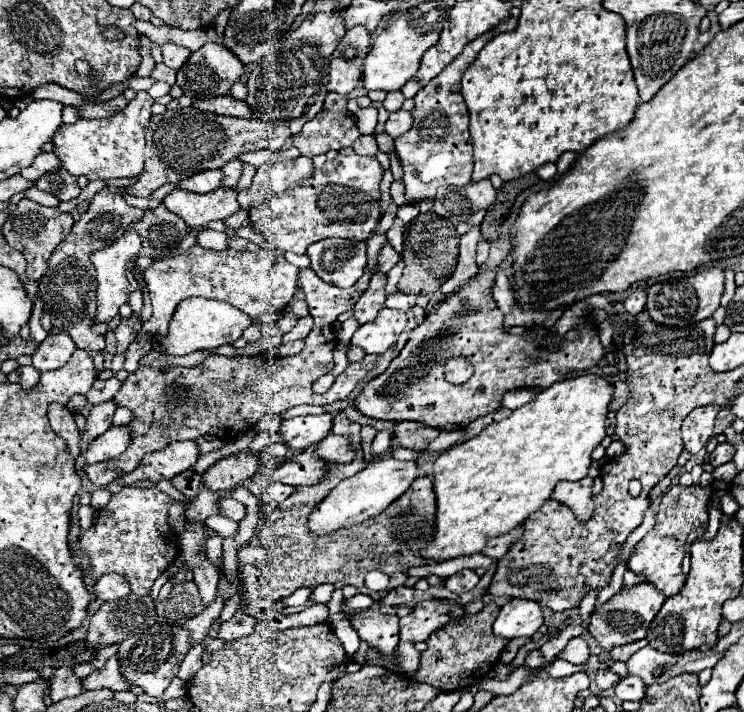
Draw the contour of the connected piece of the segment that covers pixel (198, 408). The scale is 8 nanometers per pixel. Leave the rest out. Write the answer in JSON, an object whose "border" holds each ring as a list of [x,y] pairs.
{"border":[[[306,340],[306,342],[308,344],[298,354],[288,356],[288,358],[276,356],[276,358],[264,360],[262,356],[232,356],[230,358],[230,356],[212,354],[202,364],[198,364],[194,368],[166,366],[166,370],[160,370],[160,368],[152,368],[152,366],[138,366],[138,370],[130,372],[128,378],[124,380],[118,396],[114,396],[118,406],[130,408],[130,412],[134,412],[134,420],[130,424],[126,424],[126,428],[134,430],[134,438],[130,440],[130,448],[126,448],[126,452],[122,456],[118,456],[116,460],[106,460],[100,464],[84,466],[84,472],[88,474],[88,478],[96,486],[106,486],[106,484],[110,484],[110,480],[118,478],[118,474],[134,470],[144,454],[162,450],[174,440],[194,440],[198,436],[210,434],[210,436],[218,436],[224,442],[230,442],[238,436],[238,432],[250,430],[264,414],[282,414],[288,408],[298,406],[298,404],[324,406],[338,400],[344,400],[354,390],[354,386],[363,380],[376,364],[374,354],[364,356],[362,362],[350,363],[344,372],[336,378],[327,393],[317,394],[312,390],[312,384],[314,384],[314,380],[318,380],[322,374],[326,374],[332,368],[334,342],[332,340],[318,340],[318,342]]]}

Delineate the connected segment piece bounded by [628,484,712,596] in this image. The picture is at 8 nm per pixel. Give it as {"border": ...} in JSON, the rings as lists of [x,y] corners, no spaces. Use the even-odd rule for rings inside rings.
{"border":[[[670,486],[658,506],[656,526],[634,546],[632,556],[628,558],[628,570],[640,572],[652,582],[664,596],[674,596],[684,584],[682,560],[686,538],[690,532],[708,526],[708,506],[712,500],[712,486]]]}

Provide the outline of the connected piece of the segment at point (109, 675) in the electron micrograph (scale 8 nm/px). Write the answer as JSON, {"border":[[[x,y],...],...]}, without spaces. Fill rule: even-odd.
{"border":[[[112,656],[106,660],[106,664],[100,670],[94,670],[84,680],[86,690],[98,690],[98,688],[110,688],[110,690],[128,690],[130,682],[122,676],[118,656]]]}

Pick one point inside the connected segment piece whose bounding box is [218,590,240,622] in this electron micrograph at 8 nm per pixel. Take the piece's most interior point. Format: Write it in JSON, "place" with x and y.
{"place":[233,604]}

